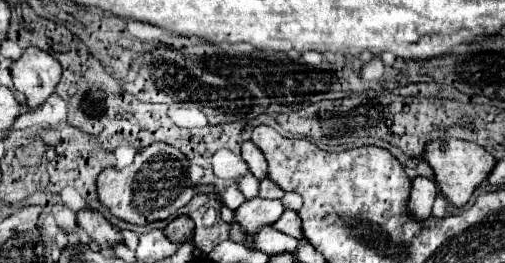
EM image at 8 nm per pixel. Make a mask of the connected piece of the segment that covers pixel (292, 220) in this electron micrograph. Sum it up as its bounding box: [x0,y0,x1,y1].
[275,209,303,239]

